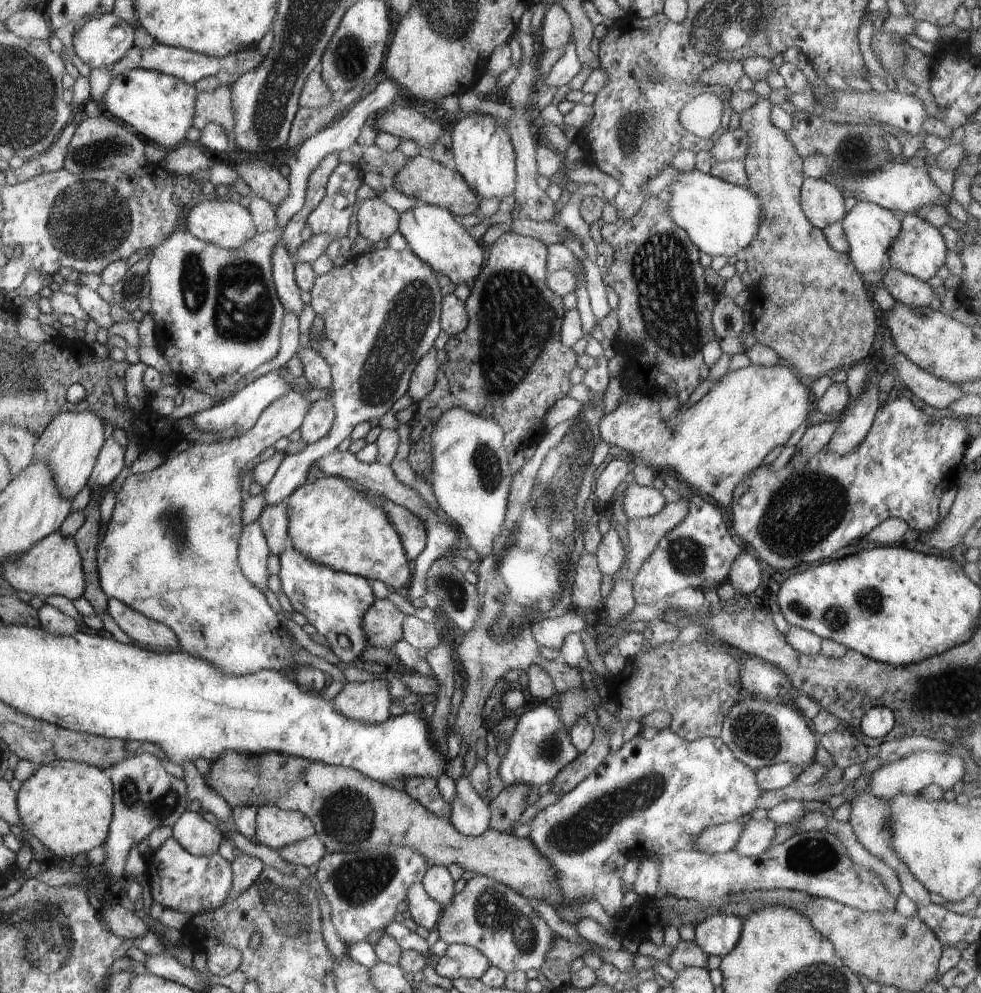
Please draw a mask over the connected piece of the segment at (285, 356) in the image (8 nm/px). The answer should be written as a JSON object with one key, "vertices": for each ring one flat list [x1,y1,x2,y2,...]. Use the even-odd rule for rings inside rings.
{"vertices":[[286,313,281,325,280,350,277,356,268,363,264,363,247,376,240,379,234,388,234,392,240,392,244,386,251,384,254,380,270,372,285,367,286,362,298,352,299,344,299,317,296,314]]}

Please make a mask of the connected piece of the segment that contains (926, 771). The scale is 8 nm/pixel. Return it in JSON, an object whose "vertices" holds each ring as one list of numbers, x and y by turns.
{"vertices":[[912,752,892,764,886,764,876,769,870,778,870,793,881,800,892,800,902,792,918,792,930,784,940,786,945,792,953,790,956,782,965,779,965,763,959,756,944,752]]}

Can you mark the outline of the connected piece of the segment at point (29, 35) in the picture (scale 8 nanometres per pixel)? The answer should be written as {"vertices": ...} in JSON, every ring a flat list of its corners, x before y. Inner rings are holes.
{"vertices":[[42,8,18,10,3,22,9,32,26,39,56,41]]}

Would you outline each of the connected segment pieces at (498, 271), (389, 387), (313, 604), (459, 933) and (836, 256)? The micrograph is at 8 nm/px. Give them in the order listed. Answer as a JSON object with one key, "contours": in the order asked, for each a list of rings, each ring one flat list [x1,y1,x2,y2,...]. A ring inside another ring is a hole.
{"contours":[[[514,232,502,234,488,250,488,260,466,300,469,324,464,332,450,338,445,346,446,362,438,368,437,383,433,392,418,403,410,432,408,463,424,481,430,480,433,471,434,426,452,408,464,408,474,415,492,418,503,429,504,448,513,455,528,446,537,445,548,434,544,416,562,398,569,397,572,388,570,374,580,358,560,341,562,322,567,310,562,296,554,294,548,284,548,245,536,238,520,236]],[[390,247,364,252,349,258,344,266,316,275,310,290,310,305,324,321,326,334,317,340,318,354,328,362,336,419,329,435,305,450,287,455,274,478,263,488,264,506,288,499,312,476,312,464,333,452,350,437,358,424,381,419,404,394,420,358,435,347,441,337,443,306,438,276,408,248,399,252]],[[289,542,284,546,284,552,280,554,278,576,282,592,286,594,294,610,302,614,308,620,308,624,314,626,318,633,326,638,328,647,340,658,342,665,360,665,360,656,369,645,362,630,362,620,376,603,371,581,348,572,336,572,334,568,318,564,302,556,302,552,296,552,296,548],[339,636,348,637,350,649,340,646]],[[483,875,467,876,464,890,444,907,443,916,435,929,440,939,448,944,458,943,476,948,486,956,490,966,504,970,506,975,510,972,526,973,528,970,539,972,557,935,523,895]],[[760,97,740,116,740,129,748,138,748,154,743,161,748,176,747,188,758,196,762,204,758,232,752,242,741,250,748,265,748,274,752,277,753,308,748,312,749,322,759,344,772,348,781,362,790,364,799,378,810,382,869,361,876,347,876,337,880,336,879,322,876,321,870,288,851,265,850,256,834,250,824,232,813,226,802,211,801,187,805,180,802,158,786,134,776,128,774,108,768,98]]]}

